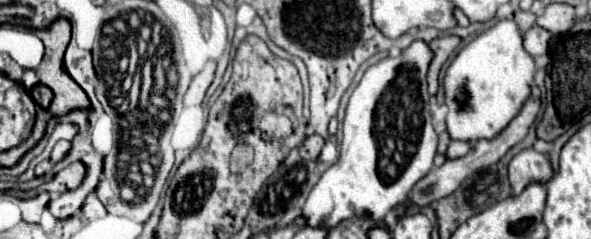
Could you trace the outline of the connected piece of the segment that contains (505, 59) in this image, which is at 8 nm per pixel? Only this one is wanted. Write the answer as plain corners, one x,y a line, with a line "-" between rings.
499,21
491,29
477,35
471,43
467,43
451,61
451,65
445,69
443,77
443,101
449,109
447,113
447,133
451,139
461,139
467,143
479,141
479,139
493,139
517,113
521,111
521,105
531,95
531,83
535,77
535,61
523,47
523,33
519,31
515,21

